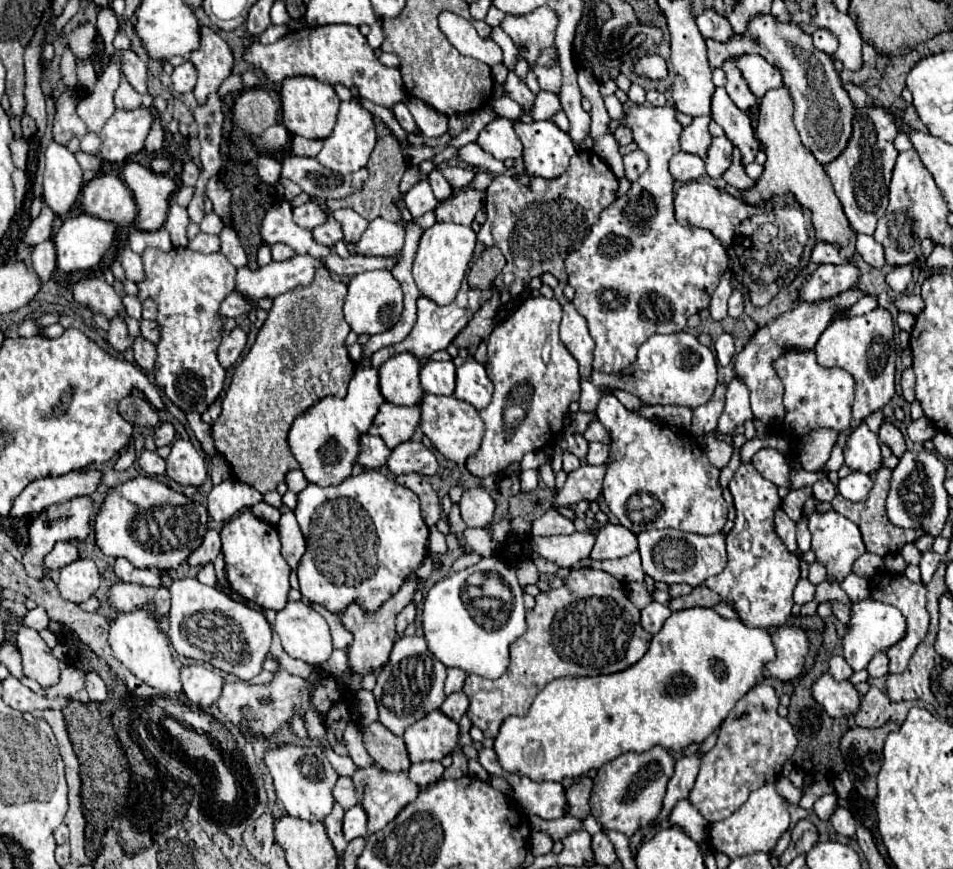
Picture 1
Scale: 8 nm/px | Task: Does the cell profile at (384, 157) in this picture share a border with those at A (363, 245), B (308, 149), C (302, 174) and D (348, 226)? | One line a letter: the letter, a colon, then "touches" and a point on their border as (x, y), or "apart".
A: touches (385, 219)
B: apart
C: touches (355, 190)
D: touches (354, 210)

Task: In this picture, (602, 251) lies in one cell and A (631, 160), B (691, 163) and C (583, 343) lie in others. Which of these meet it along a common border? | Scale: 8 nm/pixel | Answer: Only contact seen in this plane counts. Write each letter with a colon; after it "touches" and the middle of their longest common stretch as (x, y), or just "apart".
A: touches (647, 164)
B: touches (668, 167)
C: touches (588, 331)

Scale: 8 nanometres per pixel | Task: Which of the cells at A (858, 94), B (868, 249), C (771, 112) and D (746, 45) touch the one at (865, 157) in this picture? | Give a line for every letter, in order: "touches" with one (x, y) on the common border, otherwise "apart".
A: touches (864, 107)
B: touches (865, 234)
C: touches (838, 198)
D: touches (847, 140)

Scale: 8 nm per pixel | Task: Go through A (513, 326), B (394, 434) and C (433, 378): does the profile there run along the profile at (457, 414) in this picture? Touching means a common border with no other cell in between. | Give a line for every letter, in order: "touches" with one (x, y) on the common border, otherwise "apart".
A: touches (481, 440)
B: touches (419, 414)
C: touches (438, 394)

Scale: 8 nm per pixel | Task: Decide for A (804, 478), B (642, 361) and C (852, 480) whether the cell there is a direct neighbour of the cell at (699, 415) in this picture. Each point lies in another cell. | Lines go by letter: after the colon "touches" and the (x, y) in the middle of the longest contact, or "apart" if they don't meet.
A: apart
B: touches (709, 398)
C: apart

